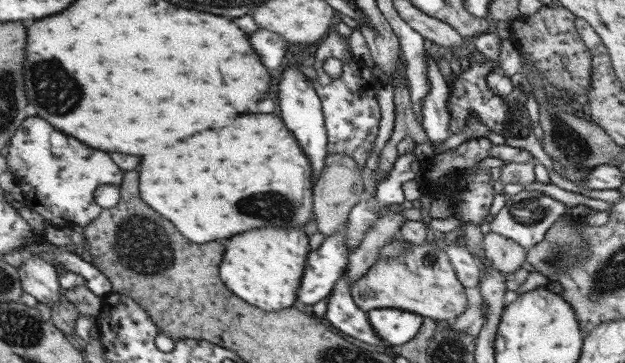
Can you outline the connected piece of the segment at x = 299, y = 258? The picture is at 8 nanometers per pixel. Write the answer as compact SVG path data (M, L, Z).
M262 227L262 229L250 229L246 233L238 233L236 237L228 239L228 243L225 243L228 247L224 250L223 261L219 266L220 279L232 293L257 308L273 312L290 308L296 301L296 288L300 284L308 252L312 250L308 238L303 228Z

